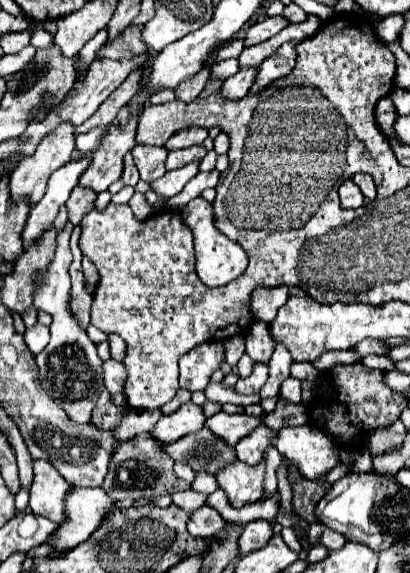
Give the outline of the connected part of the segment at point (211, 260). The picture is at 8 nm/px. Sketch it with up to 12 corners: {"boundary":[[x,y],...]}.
{"boundary":[[201,196],[181,218],[195,236],[195,270],[218,287],[247,268],[245,250],[213,224]]}

